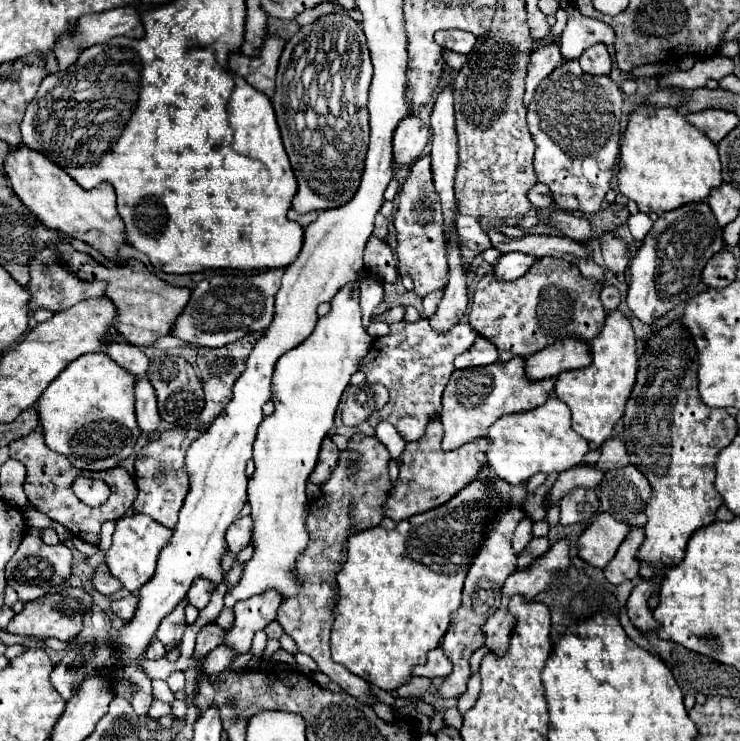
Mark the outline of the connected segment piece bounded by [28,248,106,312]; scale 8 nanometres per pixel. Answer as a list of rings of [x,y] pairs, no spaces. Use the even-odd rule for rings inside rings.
[[[52,248],[42,250],[30,266],[30,286],[28,286],[32,298],[30,298],[30,310],[38,310],[38,308],[46,308],[52,312],[62,312],[70,306],[74,306],[76,302],[82,302],[86,298],[100,298],[104,296],[106,284],[104,282],[80,282],[74,274],[68,274],[68,270],[64,270],[64,266],[60,262],[56,262],[56,252]]]

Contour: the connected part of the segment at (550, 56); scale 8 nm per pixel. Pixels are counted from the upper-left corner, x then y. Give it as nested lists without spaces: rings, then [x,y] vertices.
[[[544,44],[538,50],[532,52],[530,62],[528,62],[528,76],[526,76],[526,92],[524,92],[524,106],[528,106],[532,102],[534,90],[540,84],[542,78],[546,78],[548,74],[552,74],[552,70],[556,66],[562,64],[560,58],[560,48],[558,44]]]

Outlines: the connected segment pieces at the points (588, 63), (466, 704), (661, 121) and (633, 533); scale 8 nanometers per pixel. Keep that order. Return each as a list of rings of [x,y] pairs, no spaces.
[[[594,44],[588,50],[584,50],[584,54],[580,56],[578,62],[580,62],[580,68],[592,76],[594,74],[608,74],[612,68],[612,60],[610,60],[610,54],[604,44]]]
[[[472,674],[466,692],[458,698],[458,710],[460,710],[460,714],[466,714],[476,704],[478,694],[480,694],[480,674]]]
[[[644,104],[636,106],[636,110],[630,114],[630,122],[624,134],[622,150],[620,150],[620,172],[618,172],[618,188],[620,192],[634,200],[640,208],[640,212],[670,212],[690,202],[704,202],[712,190],[722,186],[722,174],[720,174],[720,158],[718,150],[704,134],[700,134],[692,124],[686,122],[686,118],[672,108],[648,108]]]
[[[630,528],[628,538],[620,544],[616,556],[606,564],[604,576],[612,584],[622,584],[624,580],[636,580],[640,574],[640,562],[636,560],[636,552],[644,542],[644,528]]]

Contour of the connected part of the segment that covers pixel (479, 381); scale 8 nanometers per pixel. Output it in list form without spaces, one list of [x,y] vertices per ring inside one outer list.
[[[514,358],[512,362],[494,362],[492,366],[480,366],[476,370],[454,370],[450,382],[442,394],[440,422],[444,426],[442,446],[444,450],[460,448],[466,442],[484,438],[488,428],[506,414],[528,412],[538,408],[548,400],[554,390],[556,378],[530,382],[524,374],[524,358]]]

